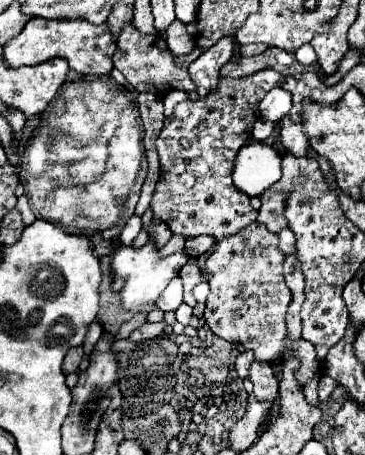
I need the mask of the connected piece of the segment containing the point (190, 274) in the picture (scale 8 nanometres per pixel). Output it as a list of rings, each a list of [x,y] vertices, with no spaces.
[[[189,260],[185,264],[185,268],[181,272],[181,280],[183,280],[183,290],[185,290],[185,304],[189,304],[193,308],[195,306],[195,298],[193,298],[191,290],[201,282],[201,270],[199,270],[199,266],[193,260]]]

